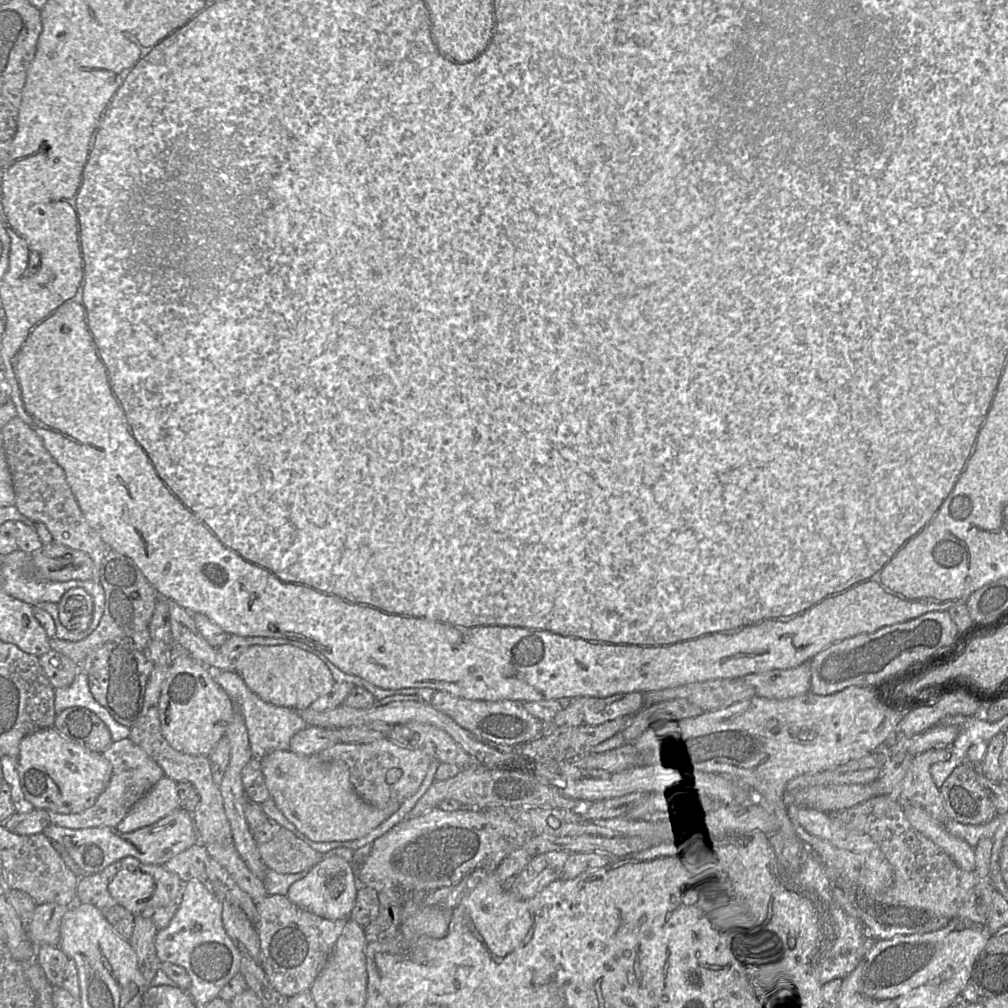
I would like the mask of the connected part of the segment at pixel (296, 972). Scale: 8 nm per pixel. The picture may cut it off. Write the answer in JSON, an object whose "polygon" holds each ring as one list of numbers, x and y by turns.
{"polygon":[[268,894,256,903,256,908,259,921,254,926,260,941,260,965,270,984,276,991,286,997,308,991,326,964,347,923,347,918,337,920,322,918,292,903,286,895,279,894]]}

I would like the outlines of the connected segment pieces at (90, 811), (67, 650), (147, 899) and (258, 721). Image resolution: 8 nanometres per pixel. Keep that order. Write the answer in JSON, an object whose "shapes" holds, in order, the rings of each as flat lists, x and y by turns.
{"shapes":[[[129,737,113,742,102,755,111,764,112,775,107,787,97,798,94,805,77,814,48,812,50,824,68,829,116,828,130,808,164,776,163,769]],[[109,548,101,563,98,582,104,590,105,605,103,616,93,633,78,642,56,638,49,641,51,649,67,656,78,665,82,665,87,656,104,643,130,640,136,632,148,628,159,597,156,589,130,558]],[[125,857,120,861,121,869,109,881,108,891,129,912,140,915,148,908,180,904,184,883,175,873,169,872,163,865,143,864,134,857]],[[235,671,213,672,216,683,227,693,245,722,252,757,263,758,274,750,289,750,292,737,300,730,308,727,301,718,299,711,288,707,275,706,263,701,252,692]]]}

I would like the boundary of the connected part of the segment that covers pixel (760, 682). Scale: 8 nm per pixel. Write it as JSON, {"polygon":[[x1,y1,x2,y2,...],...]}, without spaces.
{"polygon":[[809,661,791,669,775,669,763,673,749,674,741,677,747,684,751,685,759,697,783,700,799,696,810,689,811,670]]}

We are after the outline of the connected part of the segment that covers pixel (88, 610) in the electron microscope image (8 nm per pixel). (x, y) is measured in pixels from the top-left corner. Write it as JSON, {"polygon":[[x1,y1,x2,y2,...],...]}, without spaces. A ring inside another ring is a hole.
{"polygon":[[82,588,64,593,58,603,59,620,70,631,85,631,92,620,93,600]]}

